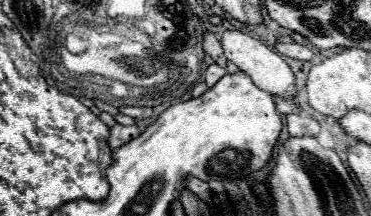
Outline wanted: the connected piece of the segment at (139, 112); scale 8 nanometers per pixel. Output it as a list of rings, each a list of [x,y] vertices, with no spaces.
[[[120,107],[120,113],[130,115],[136,121],[142,121],[142,119],[148,119],[152,115],[152,109],[150,107]]]

